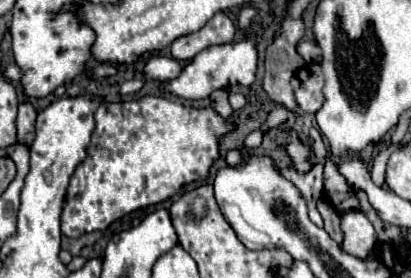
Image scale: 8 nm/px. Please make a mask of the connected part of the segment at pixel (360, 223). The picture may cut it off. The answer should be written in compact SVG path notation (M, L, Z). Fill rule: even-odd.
M362 211L342 213L342 231L344 231L342 243L344 251L356 255L358 259L364 259L378 245L376 231Z

